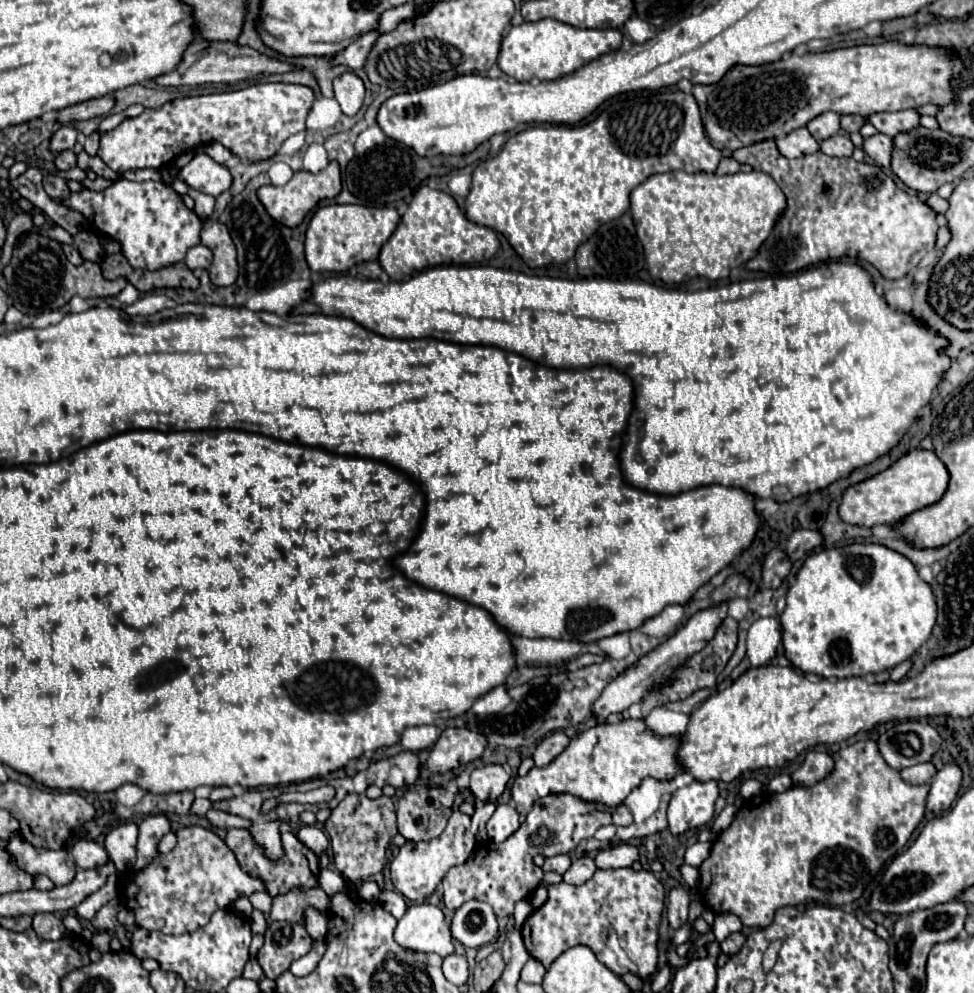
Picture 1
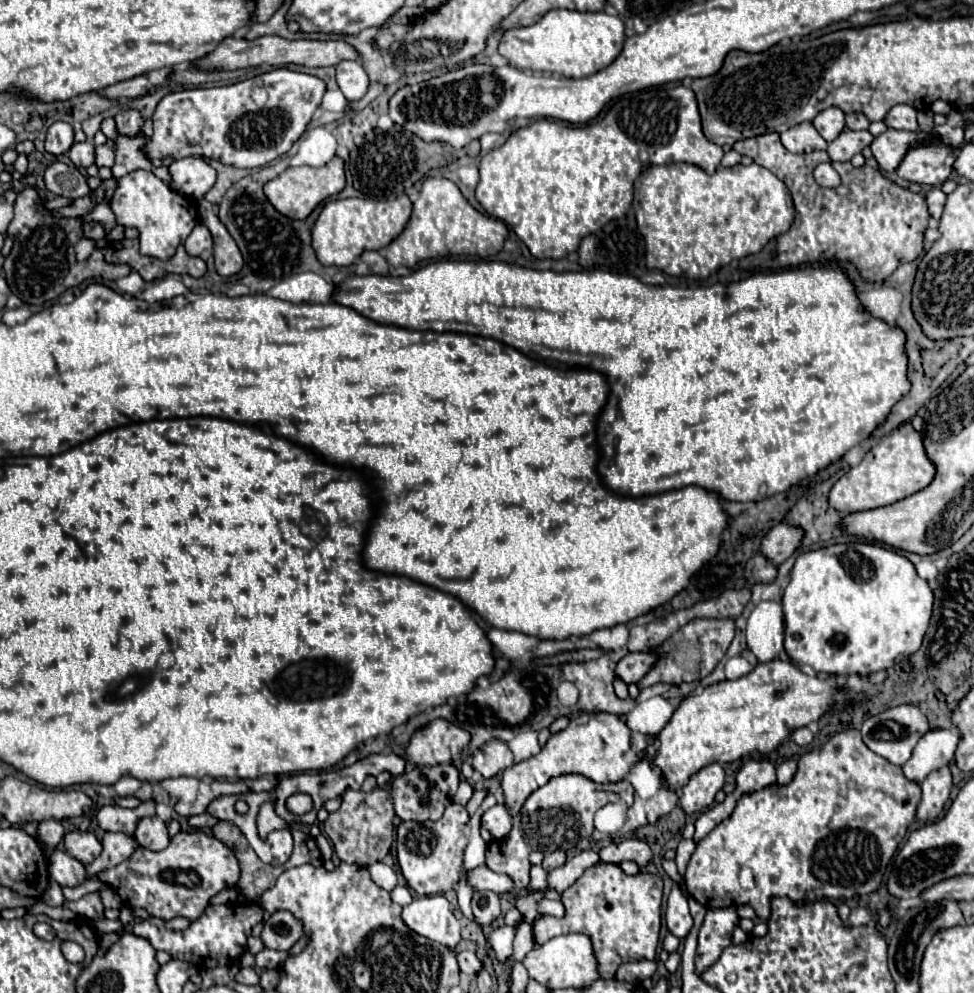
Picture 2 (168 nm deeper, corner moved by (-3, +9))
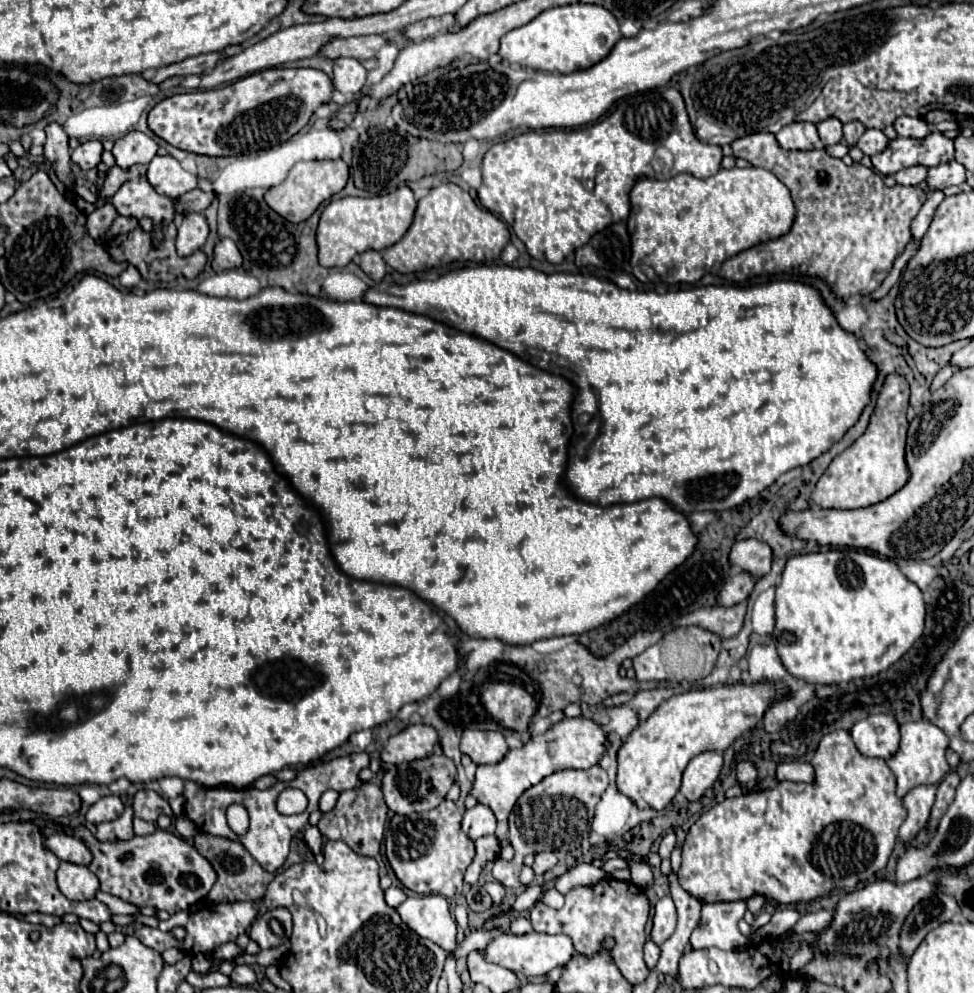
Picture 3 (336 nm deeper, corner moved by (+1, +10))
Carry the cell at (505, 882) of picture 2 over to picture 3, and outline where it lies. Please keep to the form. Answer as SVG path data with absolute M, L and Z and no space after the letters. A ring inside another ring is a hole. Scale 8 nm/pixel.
M443 800L435 810L429 812L419 812L411 816L399 816L395 814L389 820L389 830L385 834L385 856L389 866L393 868L397 880L417 892L417 894L441 894L445 898L455 898L463 890L463 874L467 866L471 864L475 856L475 844L471 838L467 838L461 830L461 812L451 800Z

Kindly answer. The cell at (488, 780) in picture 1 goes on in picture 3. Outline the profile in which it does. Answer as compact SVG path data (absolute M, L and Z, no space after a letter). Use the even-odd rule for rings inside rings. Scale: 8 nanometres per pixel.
M465 730L461 736L461 752L471 756L475 764L497 764L509 746L501 732L493 730Z

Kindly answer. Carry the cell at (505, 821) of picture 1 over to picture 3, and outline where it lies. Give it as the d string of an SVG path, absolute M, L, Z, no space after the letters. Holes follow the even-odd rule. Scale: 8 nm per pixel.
M475 804L473 808L467 808L463 812L463 820L461 820L461 828L471 840L477 840L485 834L493 834L495 824L497 822L495 822L491 808L487 808L483 804Z

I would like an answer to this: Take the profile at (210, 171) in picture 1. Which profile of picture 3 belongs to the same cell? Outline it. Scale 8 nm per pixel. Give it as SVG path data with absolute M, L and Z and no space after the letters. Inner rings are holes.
M155 156L145 170L147 182L163 196L179 198L181 194L197 188L197 176L183 170L171 156Z

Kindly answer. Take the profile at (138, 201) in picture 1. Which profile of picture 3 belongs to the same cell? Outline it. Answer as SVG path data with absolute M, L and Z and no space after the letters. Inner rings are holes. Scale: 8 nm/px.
M139 178L137 182L125 182L119 192L111 198L111 204L117 208L121 216L135 216L143 218L149 216L155 224L155 242L161 240L161 222L163 220L173 220L175 206L173 200L167 196L157 194L151 184L145 178Z

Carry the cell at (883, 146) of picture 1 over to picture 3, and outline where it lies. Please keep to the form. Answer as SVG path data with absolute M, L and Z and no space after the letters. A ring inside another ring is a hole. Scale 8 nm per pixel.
M931 132L925 140L895 138L889 146L871 158L873 168L885 174L897 174L905 166L939 166L953 160L953 140L945 138L941 132Z

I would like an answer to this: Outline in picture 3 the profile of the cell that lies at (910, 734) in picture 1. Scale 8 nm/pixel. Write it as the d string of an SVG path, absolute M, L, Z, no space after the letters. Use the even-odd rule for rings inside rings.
M873 714L853 726L851 738L863 756L889 758L897 752L901 736L899 724L893 716Z

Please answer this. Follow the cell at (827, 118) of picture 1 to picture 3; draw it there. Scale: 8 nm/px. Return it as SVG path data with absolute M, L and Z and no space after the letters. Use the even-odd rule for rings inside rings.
M837 118L823 120L821 124L817 124L817 130L819 130L821 142L825 146L831 146L831 144L837 144L843 140L843 124Z

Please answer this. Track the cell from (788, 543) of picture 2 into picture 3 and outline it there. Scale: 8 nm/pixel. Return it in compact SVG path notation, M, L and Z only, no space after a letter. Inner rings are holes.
M749 538L733 544L729 562L731 566L739 566L743 572L751 574L753 578L761 578L771 570L773 554L765 542Z

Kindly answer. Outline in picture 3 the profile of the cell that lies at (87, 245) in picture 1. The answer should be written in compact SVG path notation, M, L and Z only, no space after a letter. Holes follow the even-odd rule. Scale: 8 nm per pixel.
M111 202L103 204L93 214L89 214L87 216L87 230L89 230L91 238L95 238L95 240L101 238L109 230L109 226L111 226L111 222L115 218L117 218L117 210L115 210L115 206Z

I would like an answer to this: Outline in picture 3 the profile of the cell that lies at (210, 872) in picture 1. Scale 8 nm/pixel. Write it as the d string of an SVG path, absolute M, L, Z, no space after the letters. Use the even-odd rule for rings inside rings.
M85 826L65 828L65 832L79 836L93 852L89 870L99 878L101 890L133 902L139 908L153 906L175 914L203 900L215 884L213 866L195 850L195 846L167 830L157 830L149 836L133 836L127 842L99 842Z

